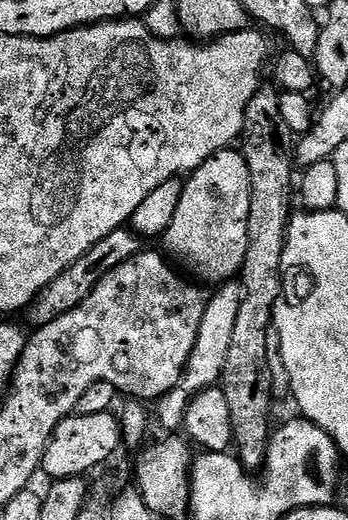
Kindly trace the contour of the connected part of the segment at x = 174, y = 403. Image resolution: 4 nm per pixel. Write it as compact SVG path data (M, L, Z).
M228 281L226 283L218 284L218 286L214 288L214 291L205 305L205 317L201 317L201 329L197 331L197 345L193 345L193 353L189 357L187 369L184 371L181 381L173 389L169 389L169 393L162 395L162 397L154 404L154 418L155 415L159 418L160 425L165 429L164 432L178 432L183 425L183 415L189 409L189 405L193 401L195 395L201 393L205 389L216 386L216 384L222 380L223 374L225 373L225 360L229 354L229 344L233 337L233 329L237 322L237 316L241 310L241 301L245 301L245 289L243 288L242 282Z

